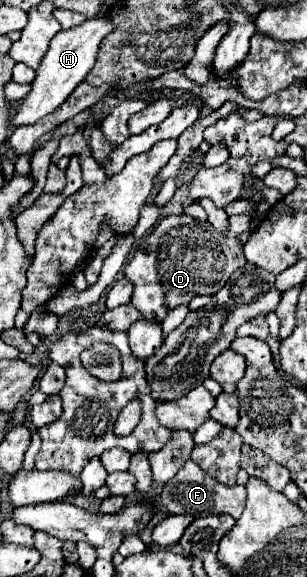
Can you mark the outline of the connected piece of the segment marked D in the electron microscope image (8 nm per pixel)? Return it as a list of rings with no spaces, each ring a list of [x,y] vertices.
[[[184,214],[162,218],[154,226],[154,230],[140,240],[134,258],[124,268],[126,278],[134,284],[132,306],[136,310],[140,310],[142,316],[148,322],[162,324],[164,318],[166,318],[166,314],[170,310],[174,310],[176,306],[190,304],[190,300],[194,296],[200,296],[200,294],[210,294],[210,296],[216,294],[224,286],[224,282],[230,278],[230,274],[246,264],[246,258],[242,254],[242,244],[238,240],[238,236],[244,234],[244,232],[248,232],[248,230],[250,230],[250,218],[248,216],[230,216],[230,220],[228,220],[228,232],[226,234],[218,234],[212,228],[210,222],[198,222],[198,220],[194,220],[190,216],[184,216]]]

